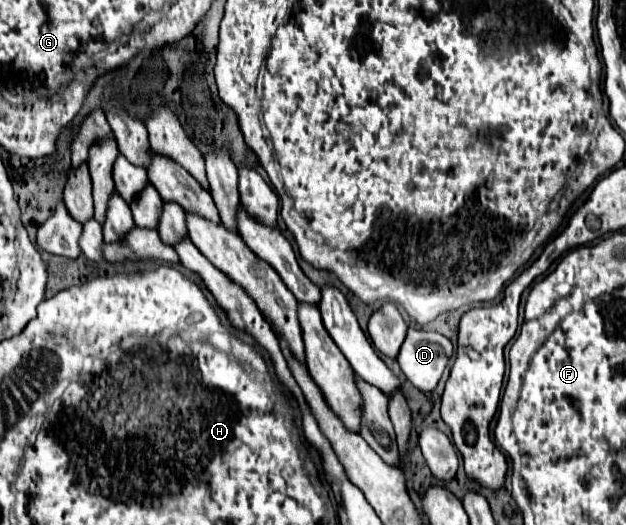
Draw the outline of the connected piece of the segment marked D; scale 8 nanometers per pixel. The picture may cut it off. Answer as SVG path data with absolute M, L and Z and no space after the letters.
M410 327L398 353L398 363L414 387L432 391L442 377L452 351L452 343L444 335Z

